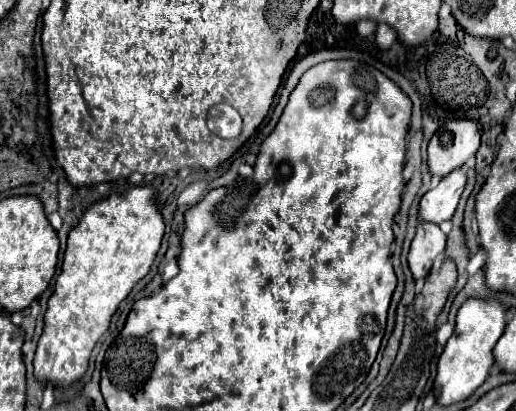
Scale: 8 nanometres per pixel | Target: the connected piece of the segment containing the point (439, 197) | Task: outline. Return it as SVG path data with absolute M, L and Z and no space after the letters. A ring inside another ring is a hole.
M462 168L444 176L436 188L428 190L422 196L418 218L432 224L442 224L450 220L458 206L464 186L466 186L466 174Z

